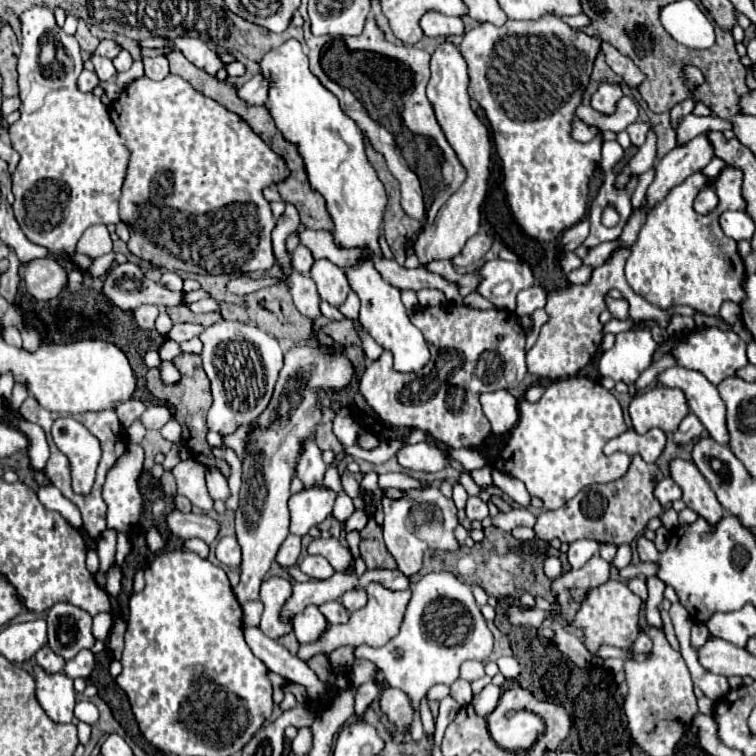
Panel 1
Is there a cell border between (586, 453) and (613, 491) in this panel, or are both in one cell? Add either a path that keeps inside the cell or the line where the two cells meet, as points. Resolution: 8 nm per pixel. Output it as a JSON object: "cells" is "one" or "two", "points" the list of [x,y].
{"cells":"two","points":[[545,511],[558,510],[558,508],[564,506],[568,500],[574,498],[586,486],[618,480],[628,471],[631,457]]}

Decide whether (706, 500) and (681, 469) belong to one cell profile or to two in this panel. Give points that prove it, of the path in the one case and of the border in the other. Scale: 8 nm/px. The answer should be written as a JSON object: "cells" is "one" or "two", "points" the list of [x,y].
{"cells":"one","points":[[707,498]]}

